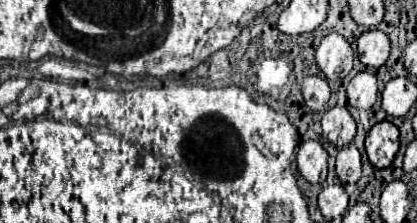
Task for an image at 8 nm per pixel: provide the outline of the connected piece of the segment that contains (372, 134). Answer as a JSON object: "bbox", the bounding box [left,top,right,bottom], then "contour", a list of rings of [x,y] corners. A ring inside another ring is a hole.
{"bbox":[366,121,400,169],"contour":[[[390,121],[376,123],[366,135],[366,155],[370,163],[378,169],[392,165],[398,147],[400,147],[398,129]]]}

